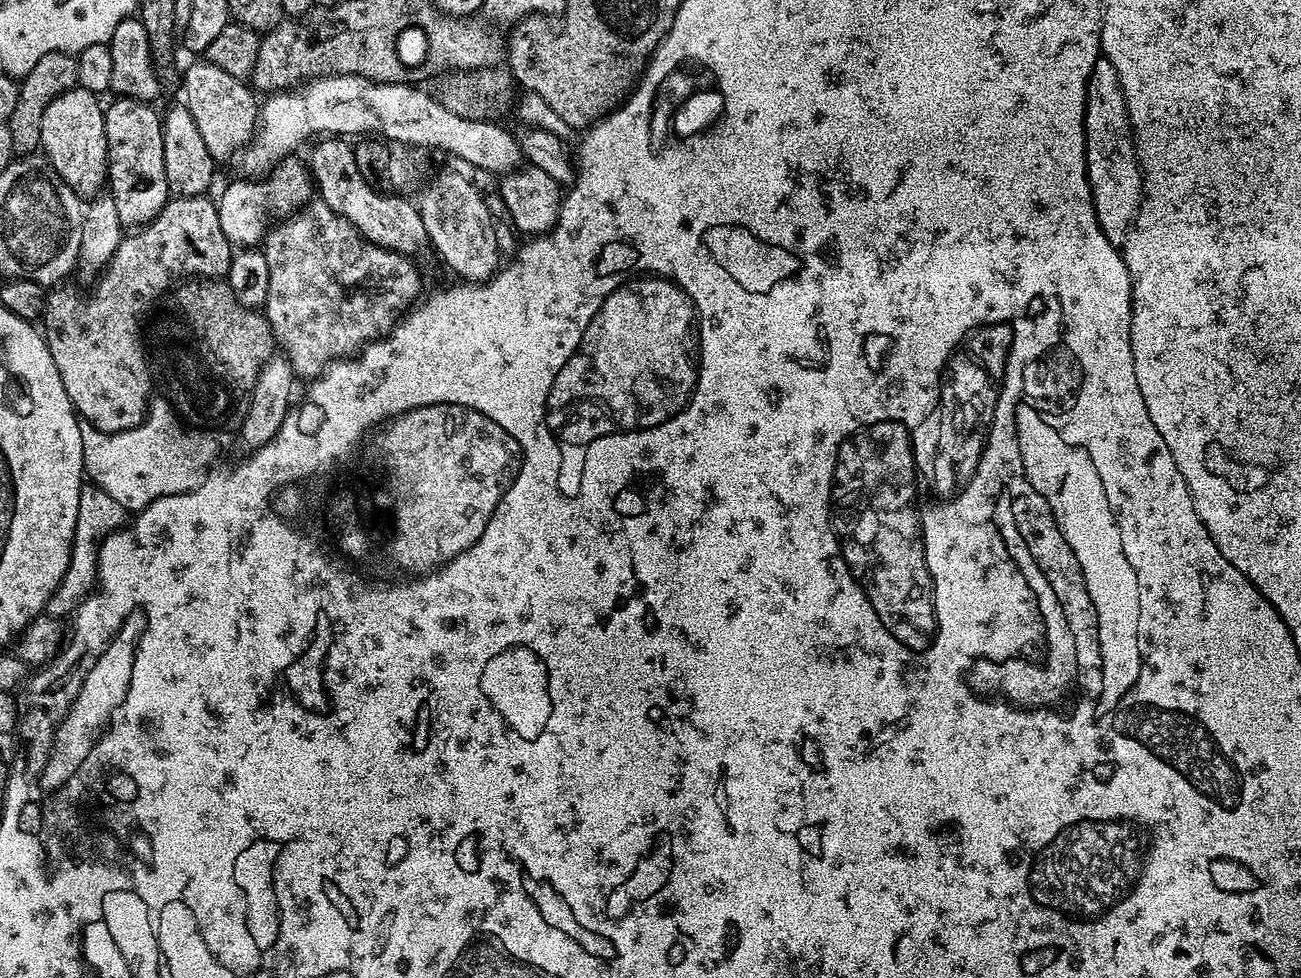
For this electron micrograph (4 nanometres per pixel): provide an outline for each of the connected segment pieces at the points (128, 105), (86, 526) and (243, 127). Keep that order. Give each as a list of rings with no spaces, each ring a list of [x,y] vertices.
[[[122,96],[113,101],[112,105],[104,108],[108,147],[106,184],[114,198],[114,206],[118,206],[121,225],[143,226],[155,220],[170,199],[162,146],[164,122],[161,113],[156,113],[147,100],[133,100],[131,96]]]
[[[86,484],[79,489],[76,502],[74,542],[69,545],[68,566],[66,574],[53,592],[51,599],[45,603],[45,611],[52,618],[64,618],[71,615],[81,600],[91,595],[97,585],[97,562],[100,557],[101,542],[112,531],[119,531],[128,520],[128,511],[118,504],[104,490],[93,484]]]
[[[192,64],[184,72],[183,103],[190,114],[194,114],[202,142],[206,142],[206,150],[210,150],[217,162],[223,162],[227,156],[235,157],[255,134],[258,119],[258,100],[255,98],[253,89],[245,81],[218,70],[213,64]]]

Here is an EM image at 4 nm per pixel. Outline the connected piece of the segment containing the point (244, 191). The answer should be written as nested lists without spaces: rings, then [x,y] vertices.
[[[296,156],[288,157],[265,178],[235,178],[217,197],[218,222],[227,240],[235,247],[255,247],[263,241],[270,224],[268,212],[277,216],[293,215],[311,200],[314,194],[311,173],[298,159]]]

